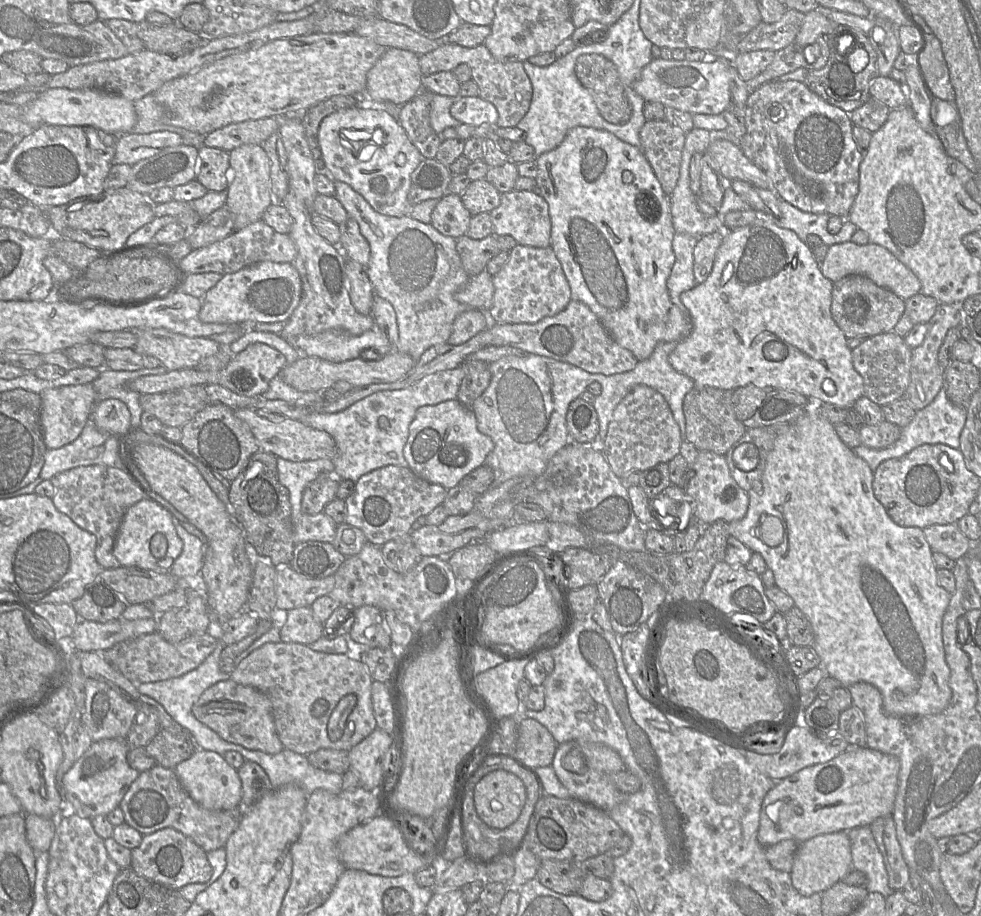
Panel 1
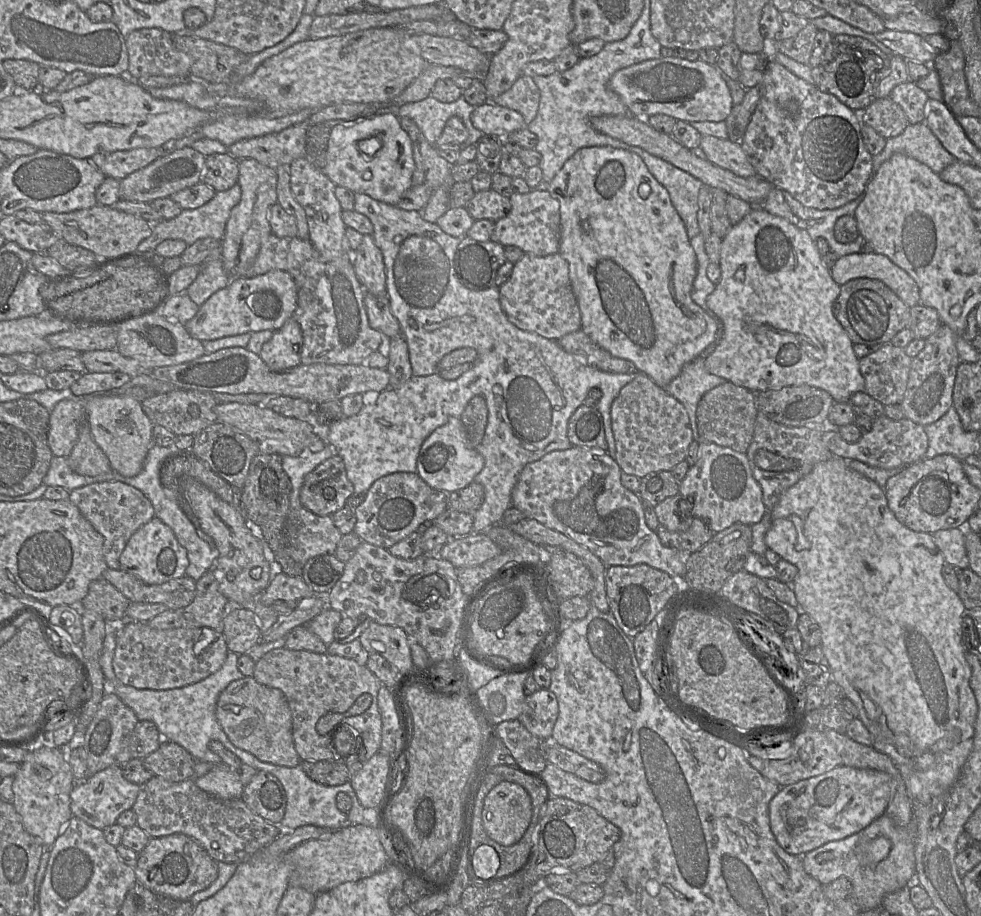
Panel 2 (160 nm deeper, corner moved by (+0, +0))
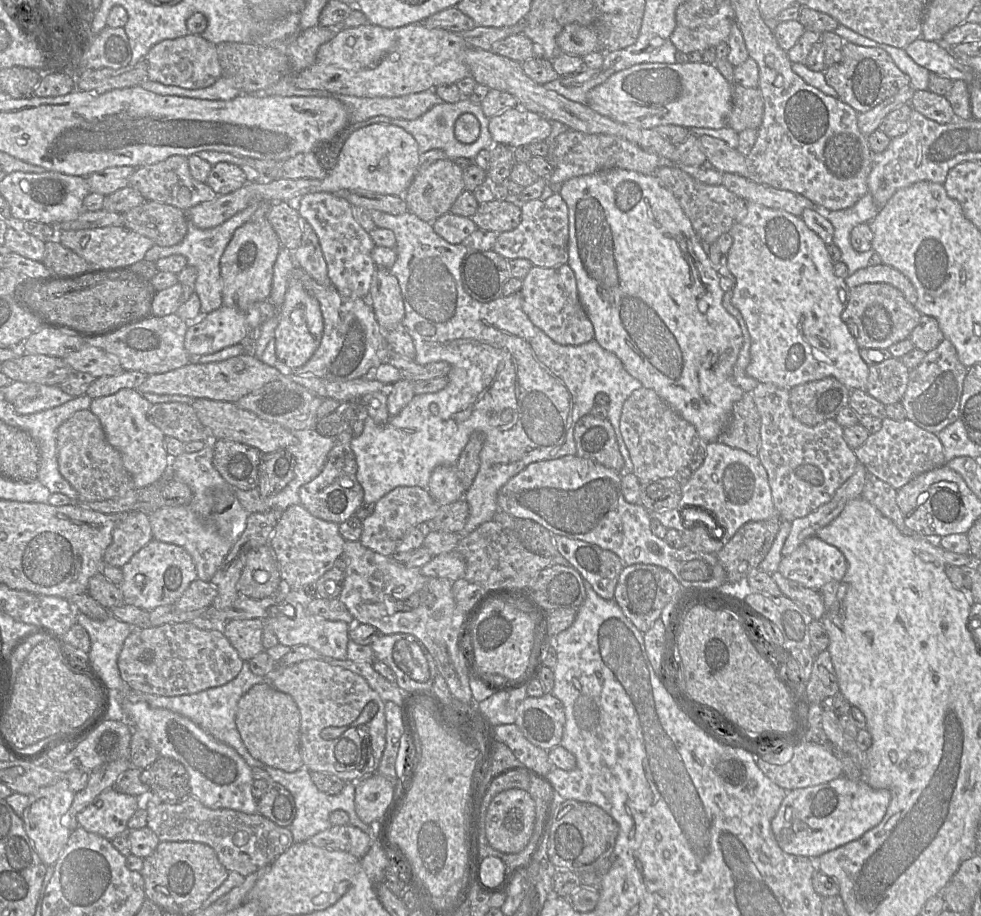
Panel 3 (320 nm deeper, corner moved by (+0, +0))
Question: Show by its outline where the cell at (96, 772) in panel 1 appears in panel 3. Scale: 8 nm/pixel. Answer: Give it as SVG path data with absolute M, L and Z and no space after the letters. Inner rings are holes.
M114 787L102 791L77 815L78 825L111 841L127 834L127 823L142 807L142 798L120 793Z

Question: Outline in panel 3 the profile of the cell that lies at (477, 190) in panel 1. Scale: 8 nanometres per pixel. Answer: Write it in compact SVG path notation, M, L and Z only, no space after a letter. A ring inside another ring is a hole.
M494 199L479 204L471 217L478 228L494 231L498 234L514 230L521 222L521 206Z

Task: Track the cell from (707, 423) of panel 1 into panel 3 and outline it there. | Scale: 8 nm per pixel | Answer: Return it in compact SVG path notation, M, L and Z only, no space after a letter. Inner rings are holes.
M744 392L732 408L730 419L717 442L742 449L752 456L758 456L761 446L761 419L752 393Z

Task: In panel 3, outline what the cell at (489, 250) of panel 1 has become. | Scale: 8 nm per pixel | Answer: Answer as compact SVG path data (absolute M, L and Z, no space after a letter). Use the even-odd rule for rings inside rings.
M468 250L460 264L461 284L479 302L503 296L503 287L509 278L508 260L494 250Z

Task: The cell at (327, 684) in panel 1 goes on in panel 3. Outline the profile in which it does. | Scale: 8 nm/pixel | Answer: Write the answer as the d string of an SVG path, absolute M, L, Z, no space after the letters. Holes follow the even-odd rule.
M305 660L287 667L277 666L273 671L263 676L276 689L293 697L301 713L300 751L305 766L310 771L331 773L347 783L356 783L377 772L386 747L386 716L385 701L378 692L371 688L367 680L343 667L334 666L322 660ZM374 701L378 704L378 712L368 723L351 727L351 724L361 714L364 706ZM347 726L349 729L333 740L322 737L322 730L332 727Z

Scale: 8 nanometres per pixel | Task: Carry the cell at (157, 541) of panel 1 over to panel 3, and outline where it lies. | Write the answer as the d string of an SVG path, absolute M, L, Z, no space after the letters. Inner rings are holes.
M152 539L121 567L123 580L119 585L124 604L152 611L173 606L187 587L198 578L189 553L181 546Z

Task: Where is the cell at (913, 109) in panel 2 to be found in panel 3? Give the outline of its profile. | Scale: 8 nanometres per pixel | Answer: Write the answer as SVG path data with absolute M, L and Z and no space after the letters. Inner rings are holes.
M928 90L915 91L909 104L914 110L939 124L947 124L959 118L944 96Z

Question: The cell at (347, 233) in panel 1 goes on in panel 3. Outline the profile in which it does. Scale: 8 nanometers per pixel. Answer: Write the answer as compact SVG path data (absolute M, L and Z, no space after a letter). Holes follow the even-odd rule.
M377 267L368 294L368 302L384 333L402 324L405 315L403 296L398 280L390 269Z

